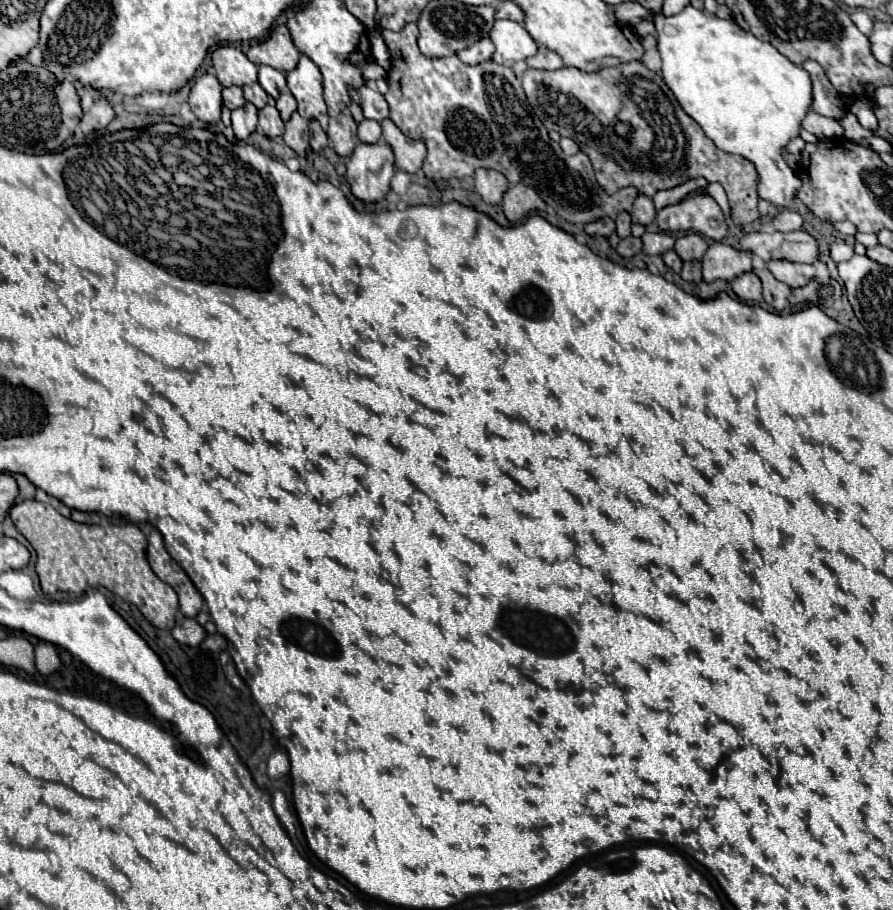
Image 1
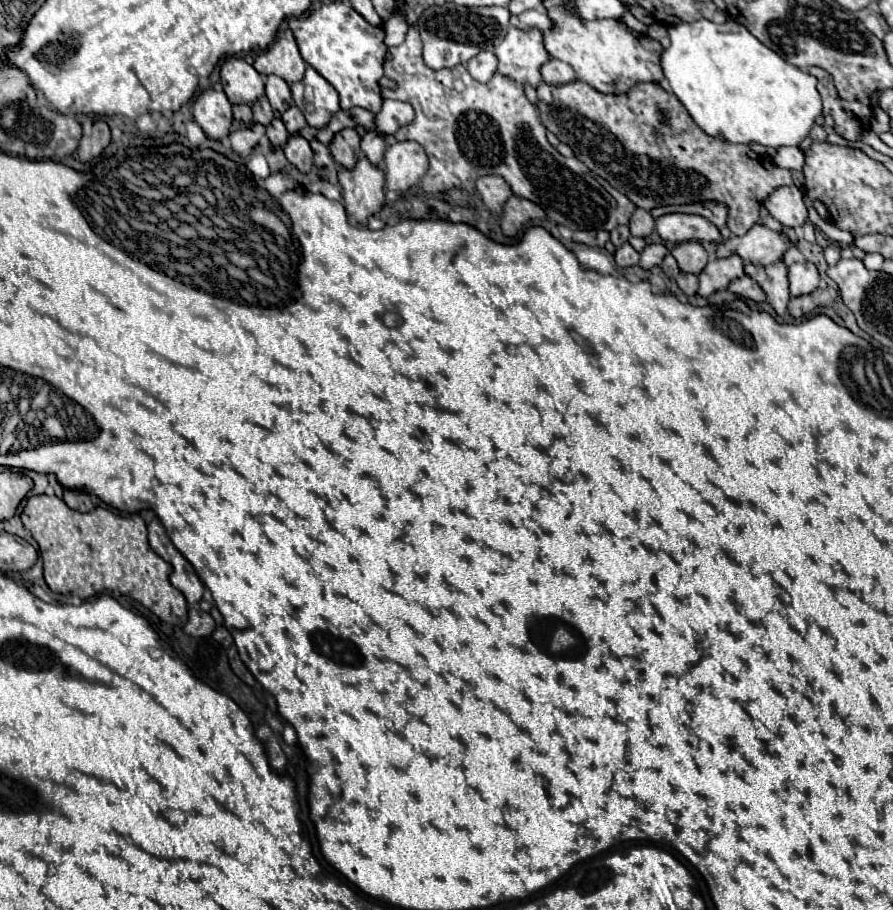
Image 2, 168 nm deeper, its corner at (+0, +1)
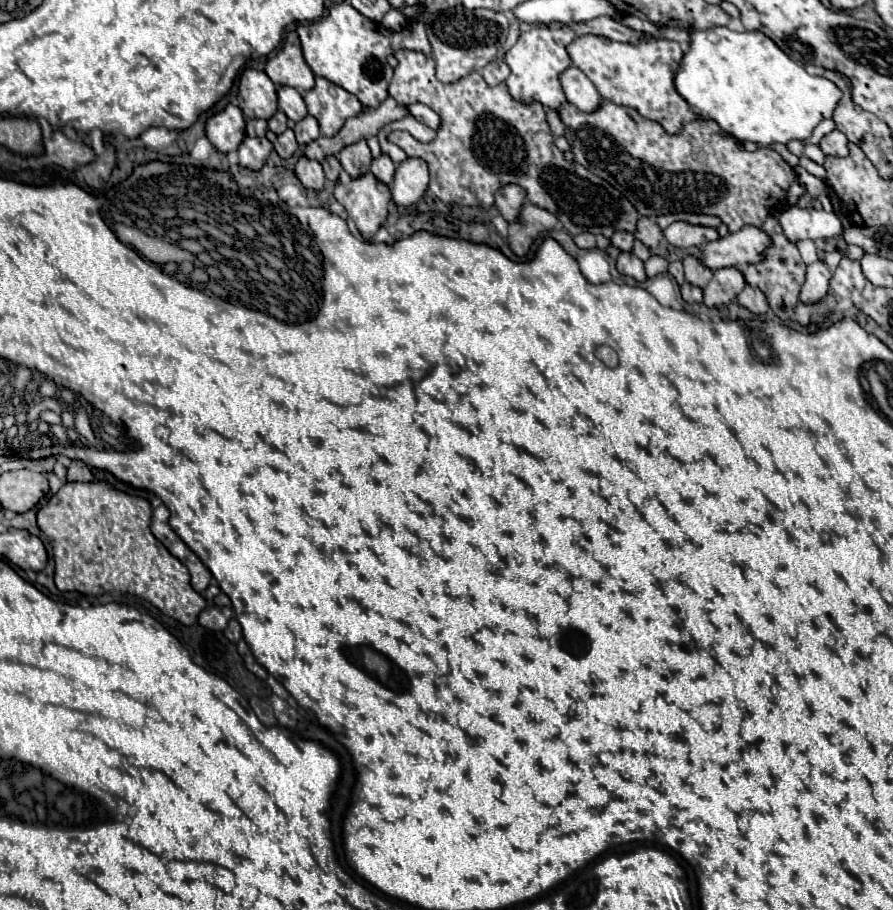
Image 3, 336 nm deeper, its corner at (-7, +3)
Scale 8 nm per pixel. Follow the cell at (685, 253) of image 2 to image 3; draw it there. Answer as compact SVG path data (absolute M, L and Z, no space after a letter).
M694 256L684 258L684 274L686 274L686 280L698 288L706 288L706 284L712 278L712 270L702 266L700 258L694 258Z

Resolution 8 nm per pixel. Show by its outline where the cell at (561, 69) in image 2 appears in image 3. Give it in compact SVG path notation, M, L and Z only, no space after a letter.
M572 66L570 70L566 70L562 74L562 88L566 98L580 110L580 112L596 112L602 104L602 98L596 90L596 86L588 80L588 76L578 70L576 66Z

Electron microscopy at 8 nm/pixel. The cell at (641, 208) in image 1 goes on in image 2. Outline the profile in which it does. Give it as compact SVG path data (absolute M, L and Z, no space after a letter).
M635 208L633 216L631 216L631 222L629 222L629 228L631 228L633 236L643 236L645 238L655 230L655 220L653 220L651 212L647 212L643 208Z

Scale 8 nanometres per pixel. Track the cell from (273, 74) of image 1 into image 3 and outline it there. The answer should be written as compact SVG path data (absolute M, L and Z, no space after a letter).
M278 86L278 104L280 104L280 110L294 122L300 122L308 114L302 94L294 88Z

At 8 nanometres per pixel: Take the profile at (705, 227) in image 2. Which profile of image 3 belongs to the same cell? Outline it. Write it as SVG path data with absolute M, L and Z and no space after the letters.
M674 222L664 230L664 236L676 248L690 248L690 246L704 246L706 242L716 240L718 232L714 228L706 228L706 226Z

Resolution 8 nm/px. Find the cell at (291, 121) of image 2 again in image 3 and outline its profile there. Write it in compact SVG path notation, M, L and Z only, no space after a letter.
M306 116L302 122L298 122L294 132L296 132L296 140L300 146L306 146L308 142L320 138L320 128L318 128L318 122L314 116Z

